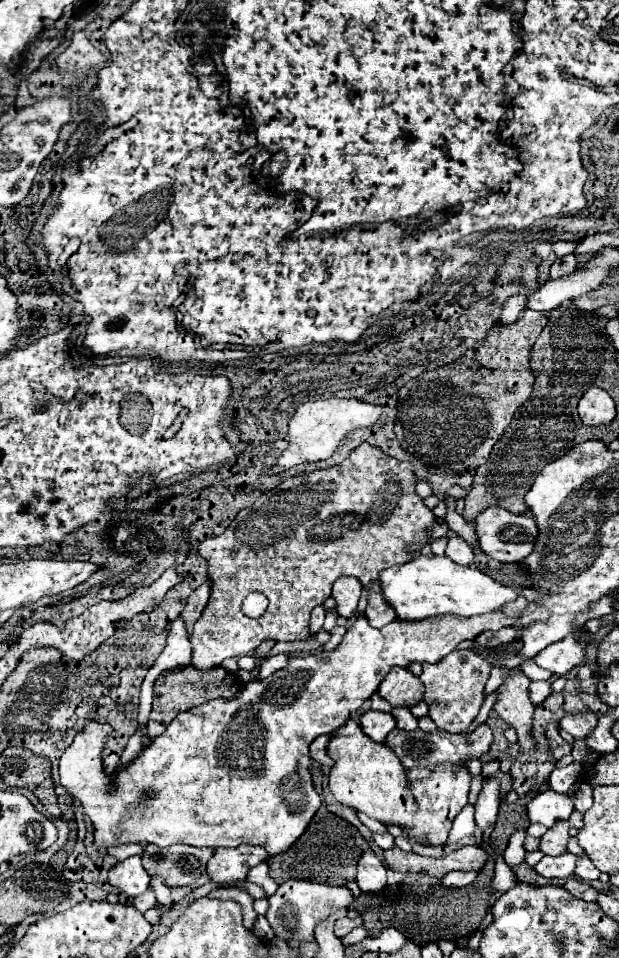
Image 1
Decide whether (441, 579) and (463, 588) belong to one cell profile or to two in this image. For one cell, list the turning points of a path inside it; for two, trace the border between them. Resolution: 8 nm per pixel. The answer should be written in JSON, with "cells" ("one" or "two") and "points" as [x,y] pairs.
{"cells":"one","points":[[453,581]]}

